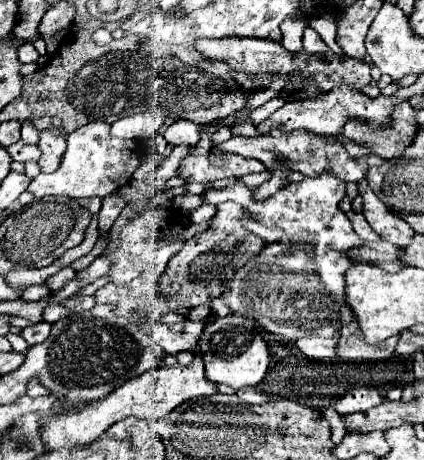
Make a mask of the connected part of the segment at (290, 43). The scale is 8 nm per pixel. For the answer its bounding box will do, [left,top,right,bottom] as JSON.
[281,21,307,57]

